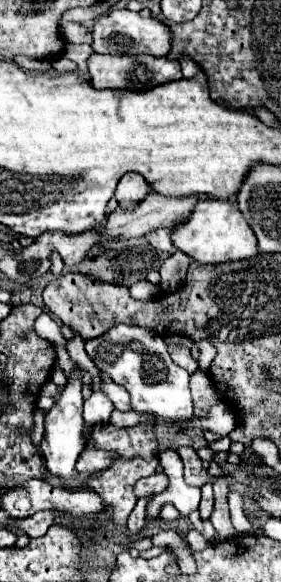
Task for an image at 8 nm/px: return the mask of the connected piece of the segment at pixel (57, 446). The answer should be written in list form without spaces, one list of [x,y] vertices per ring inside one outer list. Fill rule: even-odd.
[[[80,368],[72,376],[68,376],[68,384],[58,396],[54,408],[46,414],[46,432],[44,440],[40,444],[42,454],[46,458],[46,468],[52,478],[58,478],[62,484],[74,484],[80,478],[80,472],[76,470],[76,460],[84,448],[84,438],[82,438],[82,382],[80,382]]]

